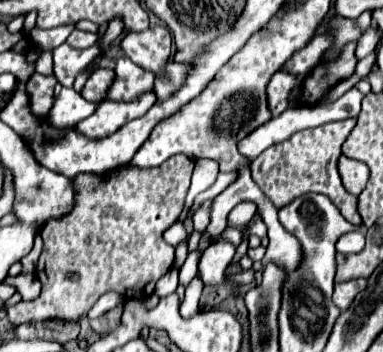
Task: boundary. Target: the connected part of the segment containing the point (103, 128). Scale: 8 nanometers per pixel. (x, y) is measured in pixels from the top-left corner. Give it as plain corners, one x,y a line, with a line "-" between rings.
146,92
146,94
142,94
140,98
136,98
132,102
106,100
104,104
98,106
96,114
92,114
84,122
80,122
76,126
76,130
80,130
84,136
106,138
108,134
114,134
126,122
144,116
154,104
156,104
154,92

